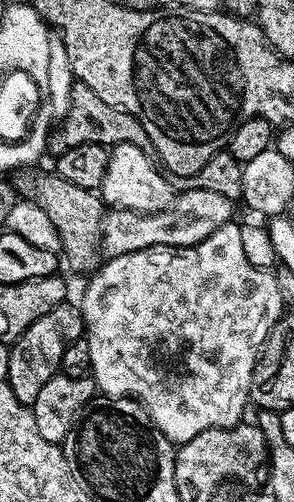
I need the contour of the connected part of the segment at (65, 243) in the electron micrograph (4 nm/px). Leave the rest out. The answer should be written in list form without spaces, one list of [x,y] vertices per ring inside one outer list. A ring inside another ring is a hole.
[[[49,174],[33,182],[30,196],[38,206],[42,206],[42,210],[46,210],[46,214],[50,214],[50,222],[54,222],[60,234],[60,247],[66,264],[83,274],[95,272],[102,260],[100,239],[106,215],[106,205],[99,195],[91,188],[74,186],[74,182],[66,182],[66,178]]]

